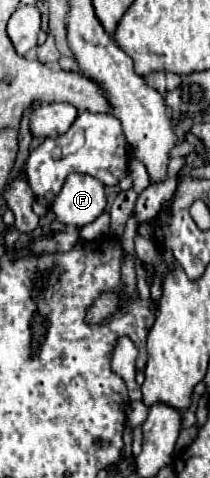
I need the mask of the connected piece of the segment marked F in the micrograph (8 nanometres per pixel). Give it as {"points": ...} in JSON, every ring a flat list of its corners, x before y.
{"points":[[70,174,52,202,56,218,74,228,94,222,106,208,104,184,86,174]]}

